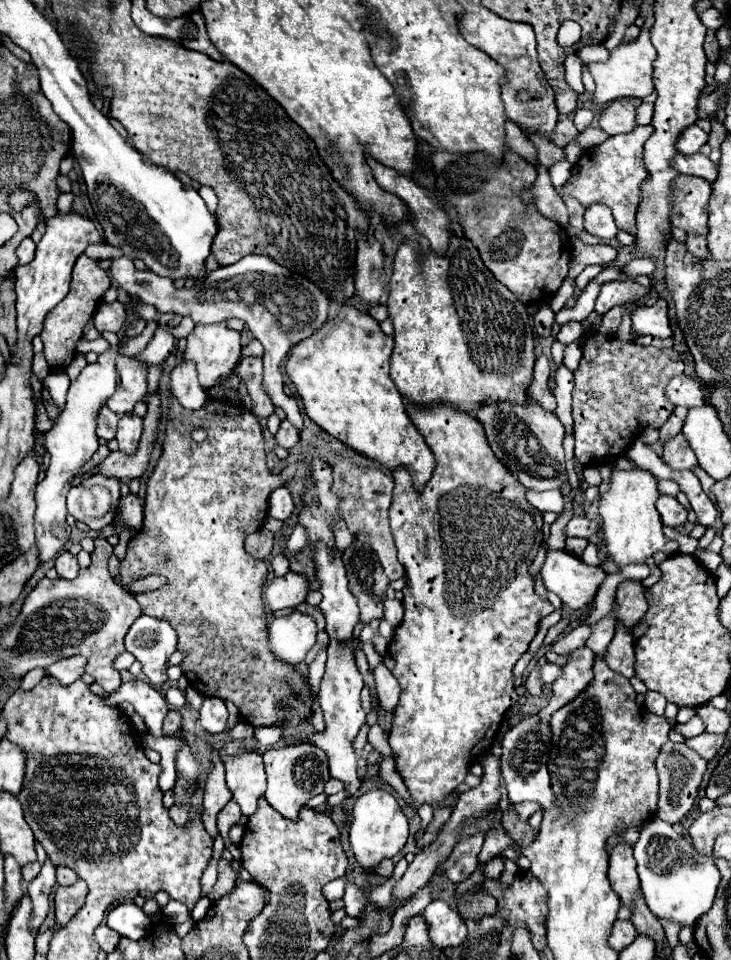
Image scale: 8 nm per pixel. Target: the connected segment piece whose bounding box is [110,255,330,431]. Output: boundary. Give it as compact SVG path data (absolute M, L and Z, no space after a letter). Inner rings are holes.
M248 255L240 259L234 265L220 267L218 271L212 271L206 279L192 285L190 289L182 287L176 289L172 279L158 277L152 271L138 271L130 257L110 257L110 275L120 283L120 287L140 301L154 305L160 313L176 313L176 315L188 315L196 323L218 323L228 317L236 317L246 321L250 333L264 345L264 375L262 375L262 387L266 395L272 399L273 405L286 411L288 421L296 427L296 431L302 431L302 415L300 407L294 397L288 397L282 387L284 379L280 373L280 363L288 355L294 343L300 343L314 331L318 331L326 317L328 317L328 295L320 291L314 283L310 283L306 277L300 277L296 273L290 273L282 265L274 263L266 255ZM244 295L276 295L278 311L270 311L264 307L262 299L258 297L252 305L244 303Z

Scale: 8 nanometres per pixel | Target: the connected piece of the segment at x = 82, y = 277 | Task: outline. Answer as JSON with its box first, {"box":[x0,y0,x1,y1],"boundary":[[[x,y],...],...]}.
{"box":[40,255,110,369],"boundary":[[[80,255],[76,259],[74,271],[72,271],[72,285],[70,285],[70,293],[66,295],[66,299],[62,303],[58,303],[54,307],[54,311],[46,317],[44,321],[44,331],[40,333],[40,339],[44,343],[44,355],[46,361],[50,363],[50,367],[56,369],[64,369],[72,363],[74,353],[76,353],[76,341],[82,337],[82,329],[86,325],[86,321],[92,317],[92,313],[96,311],[98,303],[102,301],[102,295],[106,293],[106,289],[110,287],[110,275],[100,269],[96,265],[96,261],[88,259],[86,255]]]}

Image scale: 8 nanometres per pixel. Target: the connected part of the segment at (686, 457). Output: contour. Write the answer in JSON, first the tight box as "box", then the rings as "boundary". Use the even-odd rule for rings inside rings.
{"box":[662,433,698,471],"boundary":[[[678,433],[676,437],[672,437],[672,439],[668,439],[668,441],[664,443],[662,459],[664,459],[664,463],[670,465],[672,469],[688,469],[688,471],[692,471],[692,469],[698,465],[696,455],[694,455],[694,451],[690,449],[688,439],[686,439],[682,433]]]}

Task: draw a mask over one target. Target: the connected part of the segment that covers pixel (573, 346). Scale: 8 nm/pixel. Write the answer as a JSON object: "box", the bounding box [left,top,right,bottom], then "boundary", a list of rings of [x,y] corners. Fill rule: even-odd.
{"box":[563,336,584,372],"boundary":[[[584,336],[568,345],[564,352],[563,364],[572,372],[578,368],[580,359],[582,358],[582,343],[584,343]]]}

